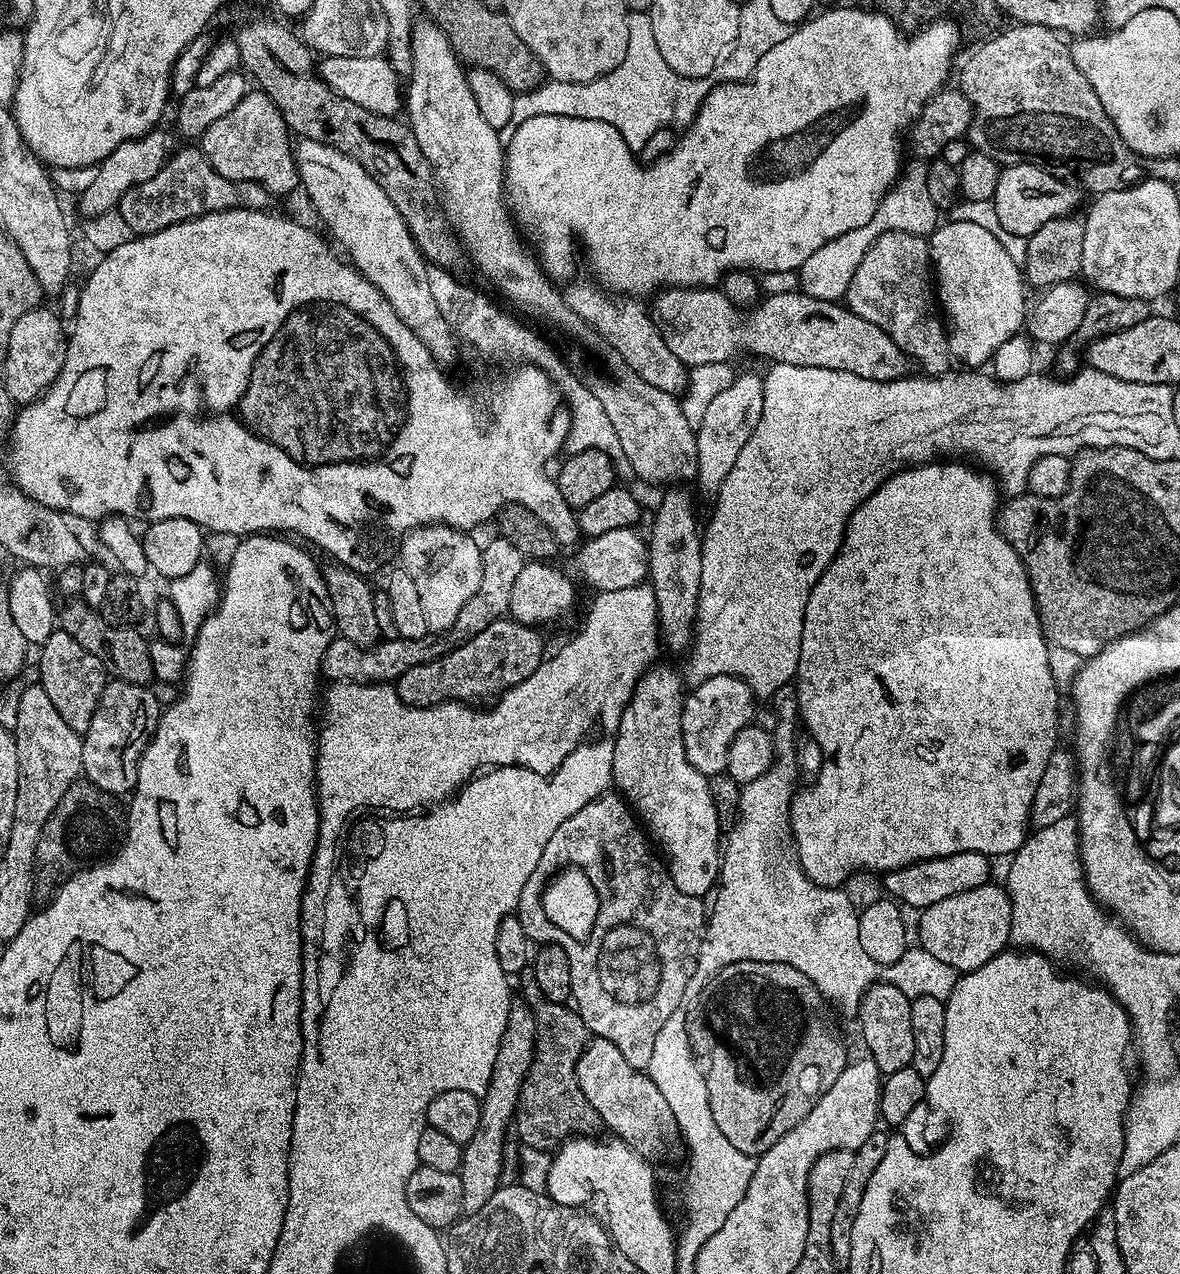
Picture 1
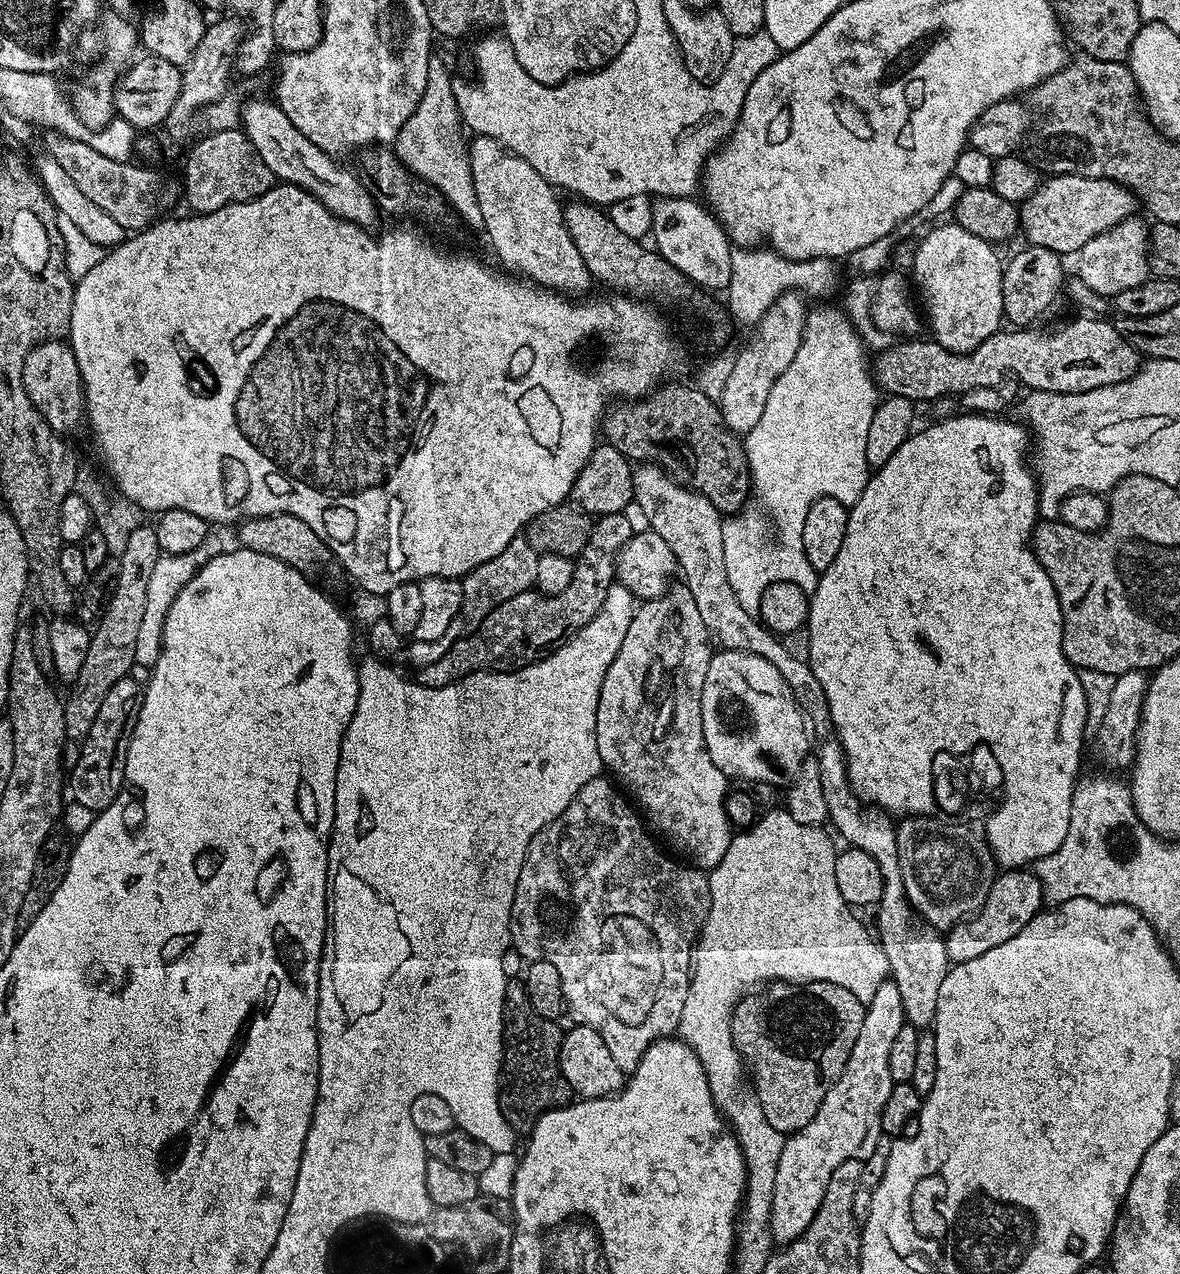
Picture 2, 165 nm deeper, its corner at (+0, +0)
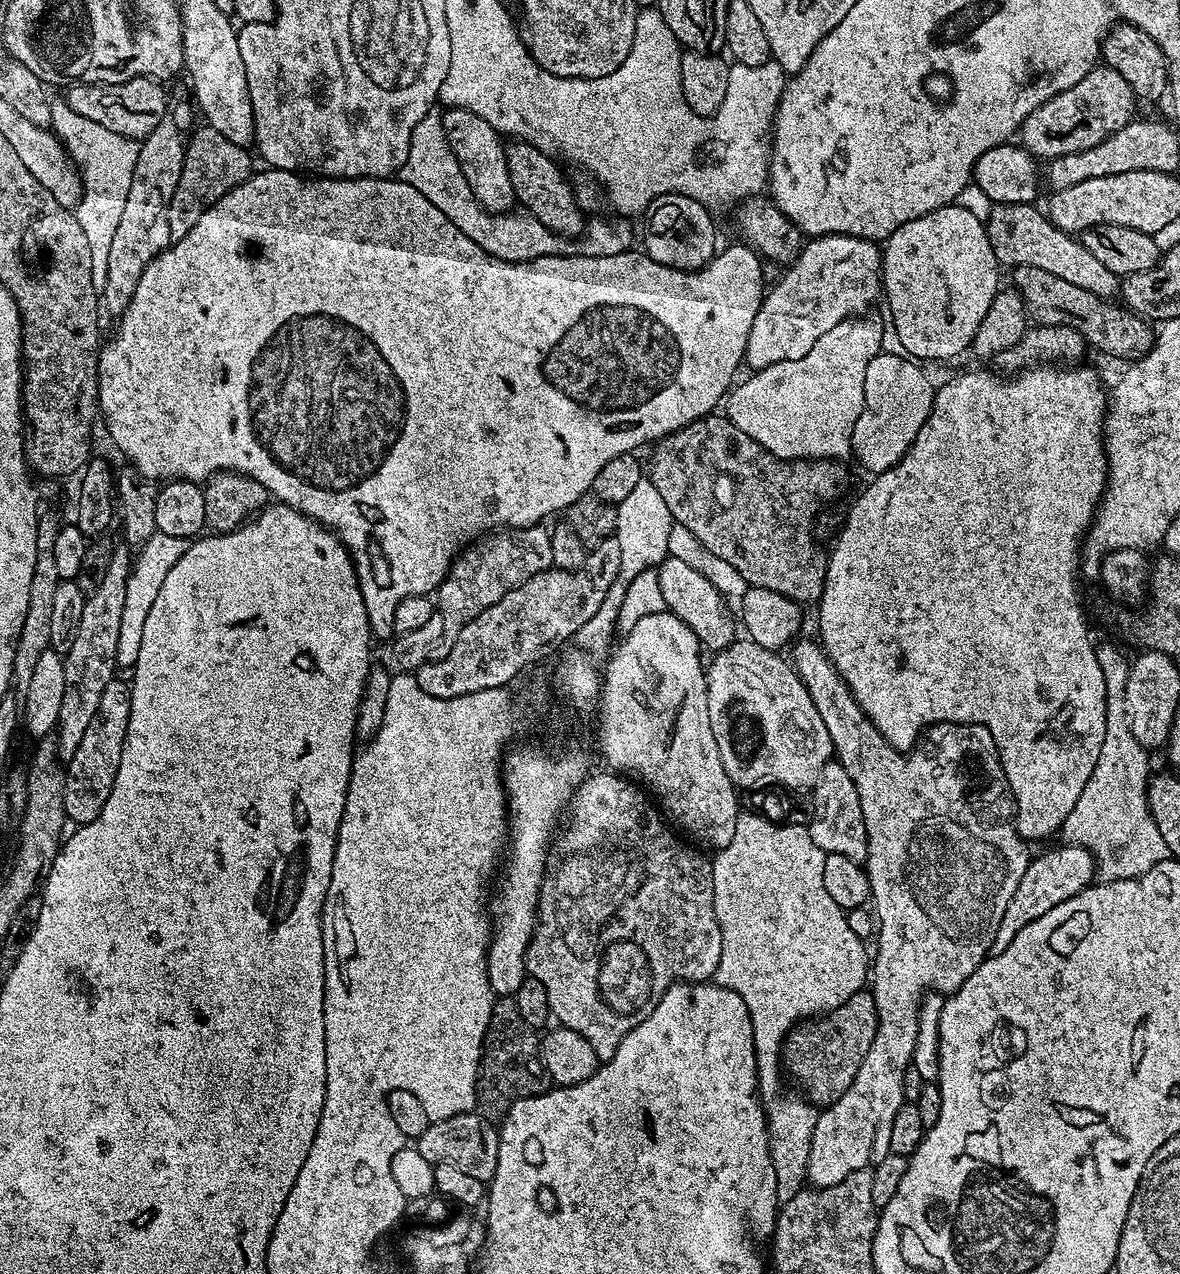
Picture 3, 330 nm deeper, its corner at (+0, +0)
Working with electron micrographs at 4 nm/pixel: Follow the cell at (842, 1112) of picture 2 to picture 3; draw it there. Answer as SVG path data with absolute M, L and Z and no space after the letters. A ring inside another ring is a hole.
M808 640L802 641L801 644L798 643L791 645L790 663L796 669L796 673L800 675L800 680L804 683L818 714L822 716L822 722L826 724L826 730L830 734L834 759L842 766L842 770L846 770L846 774L850 774L850 782L854 782L854 790L858 790L858 802L862 802L862 822L866 822L866 838L868 839L866 871L872 891L870 908L878 921L878 931L874 936L876 956L874 952L874 959L870 964L870 991L878 1014L878 1026L874 1034L874 1042L870 1042L870 1050L866 1050L866 1058L862 1058L862 1066L858 1066L858 1074L854 1078L850 1090L846 1090L846 1094L842 1094L842 1098L838 1098L838 1102L827 1105L820 1112L818 1122L814 1126L814 1138L810 1142L810 1160L806 1180L813 1188L825 1188L826 1186L834 1186L834 1182L842 1182L842 1178L846 1178L851 1172L857 1172L863 1168L871 1169L878 1162L882 1162L882 1158L888 1156L890 1126L894 1126L894 1114L898 1114L900 1107L905 1104L902 1078L903 1072L910 1067L914 1054L914 1037L918 1034L920 997L929 990L941 994L957 992L962 986L962 982L966 982L966 978L970 978L970 974L974 974L974 970L978 970L980 963L988 959L992 952L992 943L996 937L996 931L1002 922L1002 914L1006 914L1006 906L1010 906L1010 898L1014 898L1014 890L1018 890L1018 886L1022 882L1022 874L1026 874L1030 853L1028 853L1029 845L1021 839L1015 828L977 824L977 820L962 816L956 800L948 800L948 796L938 795L933 784L930 783L928 775L923 770L911 768L905 753L897 748L892 748L886 742L886 738L882 738L882 734L872 725L872 721L868 719L867 714L858 706L852 693L848 690L848 684L840 677L840 672L833 666L823 647L816 642L811 644Z

